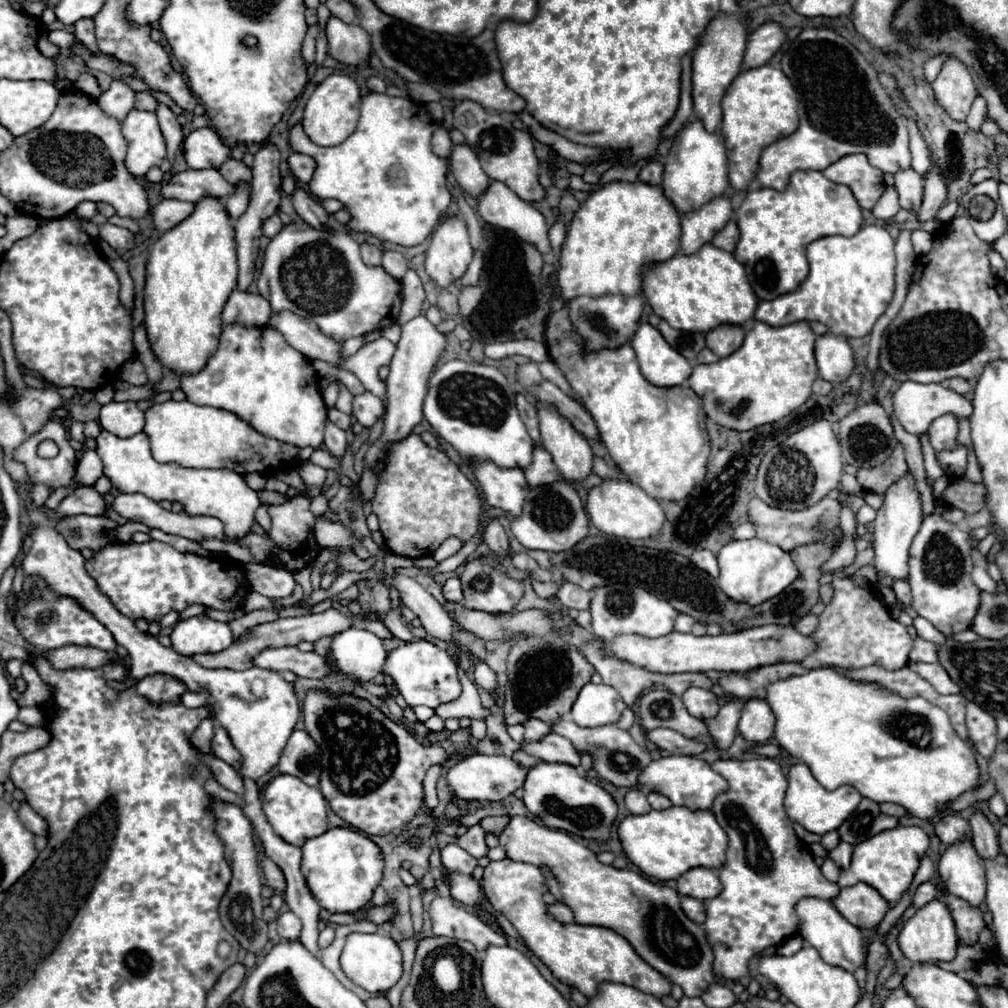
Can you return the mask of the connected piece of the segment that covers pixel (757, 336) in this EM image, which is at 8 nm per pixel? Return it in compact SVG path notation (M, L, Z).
M805 320L779 328L755 322L737 352L715 364L695 366L687 384L691 388L709 388L701 396L705 412L725 428L751 430L781 420L811 396L811 386L819 376L813 352L815 338L815 332Z

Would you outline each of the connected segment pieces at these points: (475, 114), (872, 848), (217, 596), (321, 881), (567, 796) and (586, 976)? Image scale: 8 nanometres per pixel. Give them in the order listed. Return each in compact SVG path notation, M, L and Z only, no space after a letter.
M463 100L455 108L453 126L463 132L467 144L479 156L481 168L491 180L507 184L525 202L539 202L547 196L545 188L539 184L539 160L533 150L533 138L527 130L515 128L511 118L501 114L489 114L481 104Z
M897 826L893 830L881 832L869 840L863 840L863 844L855 846L851 866L849 870L841 872L837 884L841 888L847 888L857 882L865 882L877 888L887 902L897 902L907 892L927 848L929 848L929 836L919 826Z
M149 540L145 544L109 544L101 550L93 552L93 558L87 560L87 572L91 572L91 578L99 584L99 590L127 616L129 620L147 620L147 622L159 622L169 612L181 612L191 604L201 604L205 608L213 610L225 610L235 612L243 606L247 598L247 584L245 584L245 570L235 562L225 562L221 558L209 558L189 552L177 552L173 546Z
M337 826L327 830L323 836L307 840L301 850L301 872L307 880L309 890L325 910L355 912L367 906L383 872L383 854L373 840L351 828Z
M541 762L533 766L523 786L523 802L527 810L535 814L547 828L565 830L595 842L607 842L611 838L611 826L617 820L617 804L607 790L595 782L589 782L577 772L577 768L567 764Z
M509 858L501 862L489 862L483 880L485 896L493 904L493 908L509 918L525 944L563 984L577 988L587 998L597 994L597 986L601 982L621 982L657 998L671 994L671 982L663 974L655 972L655 968L651 968L645 960L641 960L623 936L615 934L609 928L561 924L553 920L545 912L545 902L541 900L541 896L547 892L547 886L537 866L513 862Z

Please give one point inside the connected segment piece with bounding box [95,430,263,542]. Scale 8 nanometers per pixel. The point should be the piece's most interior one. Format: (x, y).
(128, 463)

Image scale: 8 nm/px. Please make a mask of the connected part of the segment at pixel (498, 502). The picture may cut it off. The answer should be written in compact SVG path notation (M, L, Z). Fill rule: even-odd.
M483 462L477 466L471 466L483 494L485 502L501 508L503 512L511 516L519 516L523 512L523 500L527 500L527 480L521 468L497 468L491 462Z

